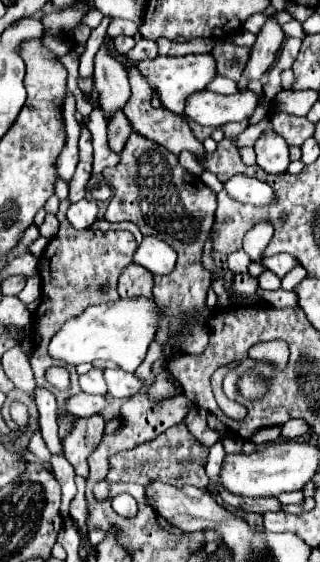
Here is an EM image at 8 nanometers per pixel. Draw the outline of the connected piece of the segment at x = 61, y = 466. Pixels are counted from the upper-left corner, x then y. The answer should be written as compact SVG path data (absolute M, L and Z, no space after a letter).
M64 454L52 455L50 459L53 468L53 474L61 486L61 515L69 514L69 505L76 495L75 471L72 465L66 460Z

